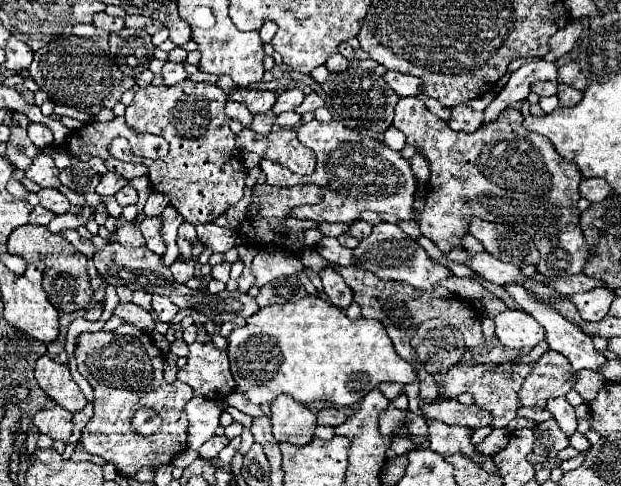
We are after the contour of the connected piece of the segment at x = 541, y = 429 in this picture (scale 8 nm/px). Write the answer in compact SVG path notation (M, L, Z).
M554 419L538 423L534 427L534 445L532 451L540 457L554 459L564 447L568 447L568 435L556 425Z

